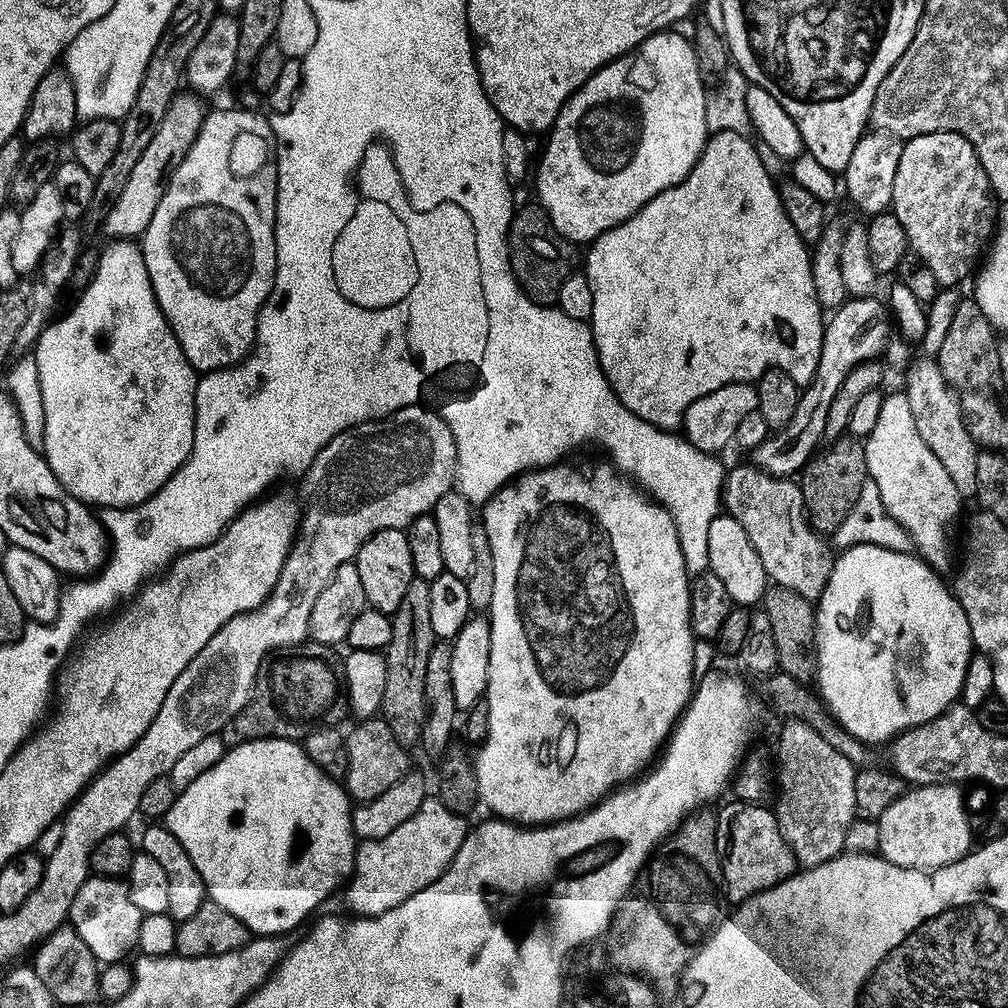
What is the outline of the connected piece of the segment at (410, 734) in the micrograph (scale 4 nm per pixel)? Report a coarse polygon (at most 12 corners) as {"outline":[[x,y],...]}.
{"outline":[[413,577],[382,650],[380,717],[405,748],[425,720],[436,643],[430,582]]}

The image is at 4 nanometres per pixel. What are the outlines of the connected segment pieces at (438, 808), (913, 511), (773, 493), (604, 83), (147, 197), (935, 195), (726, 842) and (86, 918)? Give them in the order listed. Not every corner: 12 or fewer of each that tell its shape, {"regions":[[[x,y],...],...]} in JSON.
{"regions":[[[426,796],[390,834],[361,841],[345,887],[357,917],[436,881],[470,830]],[[907,395],[863,443],[886,512],[944,570],[962,497]],[[748,464],[723,505],[769,581],[814,602],[834,556],[799,483]],[[687,35],[568,97],[534,168],[587,245],[681,184],[710,131]],[[178,94],[136,157],[104,220],[112,238],[143,237],[166,177],[204,124]],[[962,134],[903,141],[890,211],[941,286],[994,235]],[[771,807],[716,812],[722,892],[742,904],[798,865]],[[89,875],[70,927],[104,966],[136,948],[127,883]]]}

